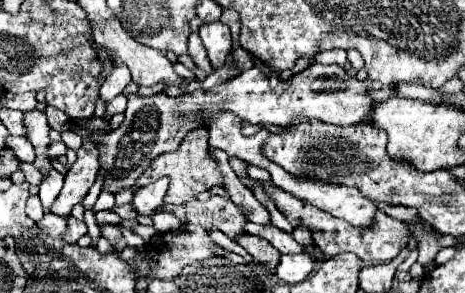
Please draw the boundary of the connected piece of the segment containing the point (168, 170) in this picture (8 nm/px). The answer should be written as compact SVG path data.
M197 127L197 129L189 131L185 135L185 139L181 141L177 151L163 153L159 157L155 157L149 163L149 167L145 169L145 173L137 179L133 189L137 191L139 187L145 187L145 185L149 185L149 183L153 183L153 181L157 181L161 177L171 177L169 191L165 195L165 203L173 203L173 205L183 205L183 203L191 201L197 193L207 191L213 185L223 185L223 177L219 175L217 165L215 165L215 161L211 159L209 151L207 151L207 131L205 131L205 127Z

